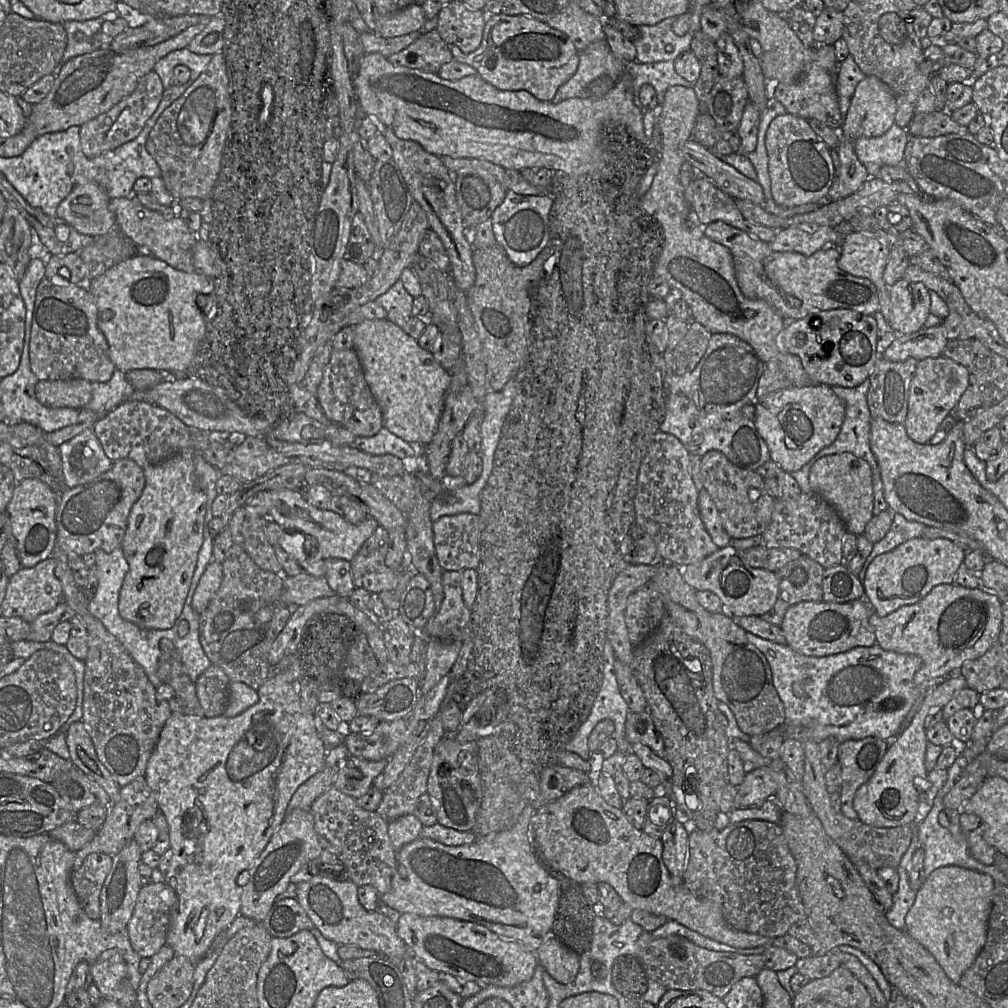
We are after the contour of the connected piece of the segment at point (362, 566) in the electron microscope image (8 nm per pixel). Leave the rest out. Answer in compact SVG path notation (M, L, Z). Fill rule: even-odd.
M378 526L375 532L362 545L356 556L351 560L351 573L356 588L363 588L371 594L395 590L399 583L399 572L387 566L386 555L389 549L389 532Z

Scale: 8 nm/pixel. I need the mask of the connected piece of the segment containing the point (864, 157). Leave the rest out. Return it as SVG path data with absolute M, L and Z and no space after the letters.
M894 123L879 137L860 137L854 142L858 160L865 166L869 177L879 178L883 166L897 166L903 163L909 135L907 129Z

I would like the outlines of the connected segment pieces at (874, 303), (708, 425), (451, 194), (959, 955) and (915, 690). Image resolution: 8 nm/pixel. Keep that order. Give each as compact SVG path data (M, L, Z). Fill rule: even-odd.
M723 221L703 226L705 235L727 247L734 261L735 276L743 295L764 300L786 321L796 321L820 311L851 309L865 315L879 310L879 298L874 284L867 278L856 277L838 267L840 246L827 246L812 255L798 252L778 252L768 242Z
M712 334L705 354L693 371L667 375L666 412L660 432L678 438L690 454L702 457L708 451L717 450L734 465L756 471L771 457L754 420L744 417L741 409L755 402L764 370L764 362L748 343L732 334Z
M382 128L381 132L391 146L392 159L399 167L413 201L417 201L424 209L430 228L439 236L445 247L450 260L451 280L466 293L475 282L476 271L472 258L473 246L470 234L463 225L452 173L440 156L426 151L419 143L399 138L391 128Z
M958 866L937 868L916 891L914 902L905 916L905 932L923 946L954 984L958 984L962 974L973 964L985 944L994 884L989 875L975 870Z
M746 632L746 636L767 658L774 687L784 705L786 723L801 728L796 740L802 742L811 740L820 743L826 738L834 738L841 743L866 737L891 741L902 731L908 712L924 690L913 681L922 664L921 658L915 654L884 650L875 643L869 647L857 646L838 654L813 657L800 654L787 644L778 644L751 632Z

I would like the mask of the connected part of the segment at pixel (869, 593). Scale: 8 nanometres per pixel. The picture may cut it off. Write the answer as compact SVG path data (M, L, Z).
M924 536L912 538L893 550L878 555L869 564L863 579L864 599L880 617L885 617L904 605L914 604L924 598L939 584L955 583L966 552L944 538Z

